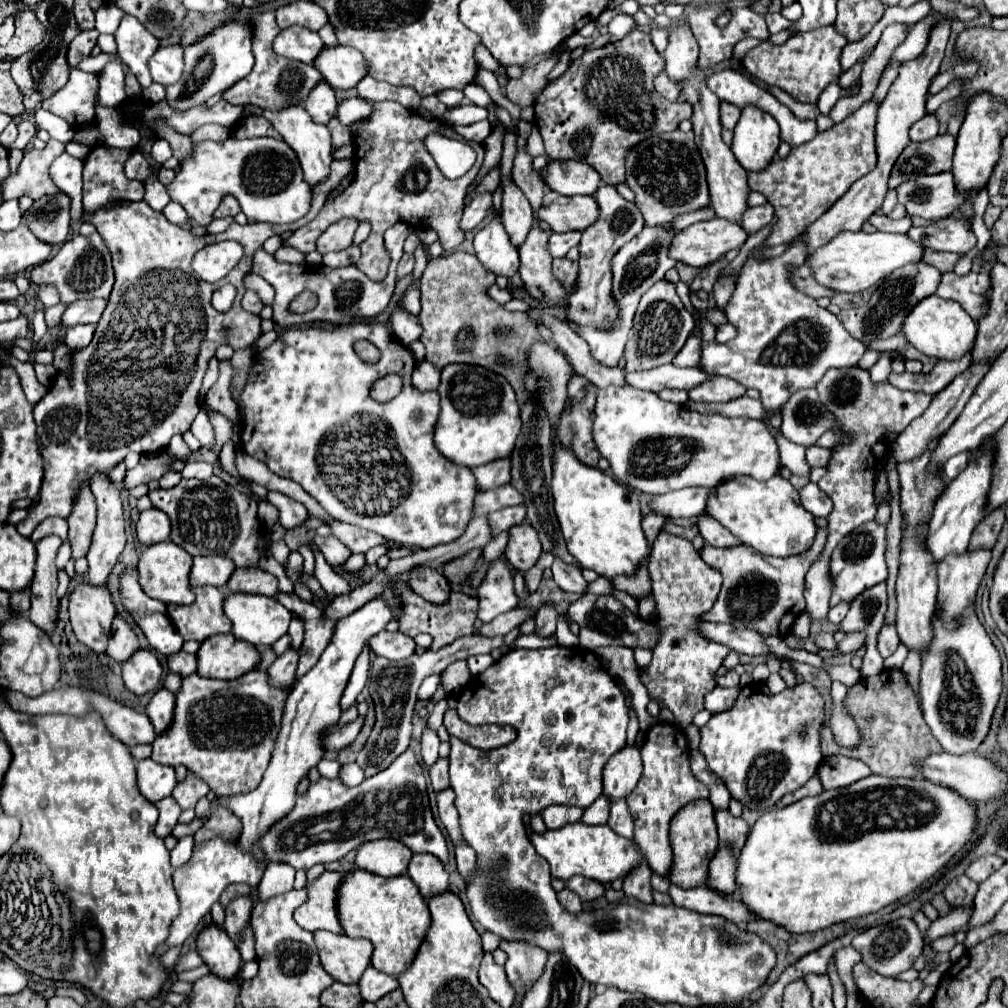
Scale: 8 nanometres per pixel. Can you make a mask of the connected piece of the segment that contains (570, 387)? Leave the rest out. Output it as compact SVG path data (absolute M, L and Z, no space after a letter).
M573 372L569 384L567 384L567 396L569 396L569 402L565 406L565 410L561 412L561 418L559 418L559 424L555 428L555 434L557 434L557 442L561 444L561 448L567 448L567 450L573 450L575 456L591 466L591 468L597 468L597 460L599 460L599 452L597 452L597 446L595 446L595 440L591 436L591 430L593 430L593 422L595 422L595 402L597 402L597 388L595 384L591 384L585 376L579 376L577 372Z

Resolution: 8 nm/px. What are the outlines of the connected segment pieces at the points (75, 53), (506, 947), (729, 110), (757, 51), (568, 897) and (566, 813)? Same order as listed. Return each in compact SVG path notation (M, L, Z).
M93 30L93 32L81 32L71 40L69 52L67 52L67 62L71 68L75 68L81 60L91 56L93 46L97 44L97 36L99 36L99 32Z
M501 940L499 948L507 952L505 972L517 992L515 1002L521 1002L523 994L527 994L537 976L541 976L547 962L547 952L539 946L525 944L525 940Z
M723 102L723 104L721 104L721 124L723 124L725 128L735 128L739 116L741 116L741 110L739 110L739 108L735 108L735 106L729 104L729 102Z
M821 28L817 32L805 32L803 36L793 36L789 38L785 44L781 46L773 46L771 42L761 42L757 48L749 50L747 56L743 58L743 66L753 74L757 76L759 80L767 82L767 84L773 84L773 86L779 86L781 90L785 90L787 94L791 94L795 100L799 102L817 102L821 90L825 88L825 84L829 84L829 80L837 78L839 76L839 54L841 54L841 48L847 44L847 40L833 28Z
M567 888L563 890L563 892L559 892L557 894L557 898L559 898L559 904L567 910L567 912L571 912L571 914L581 914L581 910L583 910L583 906L581 906L581 900L577 900L577 896L573 896L573 892L569 892Z
M557 804L557 806L545 808L541 812L541 818L549 830L559 830L565 824L573 824L573 822L581 820L581 814L583 814L583 810L579 810L579 808L569 808L569 806Z

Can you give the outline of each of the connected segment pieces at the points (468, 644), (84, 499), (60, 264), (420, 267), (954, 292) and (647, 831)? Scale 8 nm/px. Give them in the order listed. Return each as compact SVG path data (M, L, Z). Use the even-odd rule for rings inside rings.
M471 634L471 636L457 638L453 644L445 646L439 652L427 650L425 654L413 654L401 662L391 662L387 658L375 656L375 660L371 664L371 672L369 672L369 692L375 702L377 722L375 722L375 728L373 728L367 744L357 754L357 764L365 770L365 776L369 778L369 776L389 768L389 764L407 750L409 738L411 738L411 716L413 716L415 704L417 704L417 690L427 676L443 672L449 664L453 664L457 660L465 660L473 654L489 654L491 650L499 648L501 644L503 644L501 636L485 638L481 634Z
M81 484L77 496L73 500L71 514L67 518L69 522L69 544L73 548L71 560L77 560L85 556L91 544L91 534L95 528L95 500L89 490L89 484Z
M97 232L91 236L75 236L67 240L51 260L35 266L31 270L31 280L35 284L53 284L61 294L61 302L65 304L71 304L79 298L109 298L113 288L109 250Z
M419 244L419 248L415 250L415 270L413 270L413 278L419 278L427 266L427 256L423 254L423 244Z
M947 272L941 278L941 284L937 288L937 296L941 298L953 298L957 300L963 310L979 322L983 316L987 316L989 310L989 274L987 272L971 272L967 276L957 276L955 272Z
M655 724L647 732L645 746L641 748L643 776L637 788L627 796L627 806L635 824L633 840L641 848L649 868L669 878L673 868L673 852L669 846L669 822L677 810L697 798L709 798L709 790L701 784L689 768L689 744L685 732L675 724Z

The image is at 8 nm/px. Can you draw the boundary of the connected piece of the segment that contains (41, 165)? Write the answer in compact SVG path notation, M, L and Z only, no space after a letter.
M49 140L43 150L27 150L17 174L9 176L1 186L3 200L19 198L25 194L33 200L39 200L41 196L53 196L61 192L49 176L49 166L63 150L65 144L57 140Z

